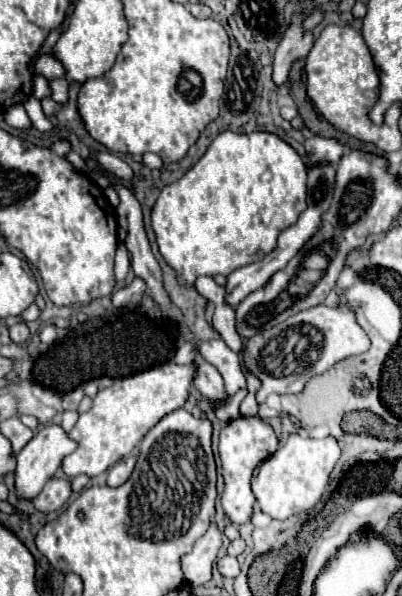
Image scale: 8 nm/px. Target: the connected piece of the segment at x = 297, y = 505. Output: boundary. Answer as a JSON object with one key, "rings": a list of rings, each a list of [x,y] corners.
{"rings":[[[290,435],[288,441],[266,461],[262,461],[252,477],[252,493],[256,497],[256,505],[260,507],[262,513],[268,513],[272,519],[288,519],[292,515],[298,515],[302,511],[312,509],[320,497],[324,495],[326,487],[328,487],[328,479],[330,473],[336,465],[336,461],[340,459],[340,447],[336,443],[334,437],[326,437],[326,439],[310,439],[310,437],[302,437],[302,435]]]}

